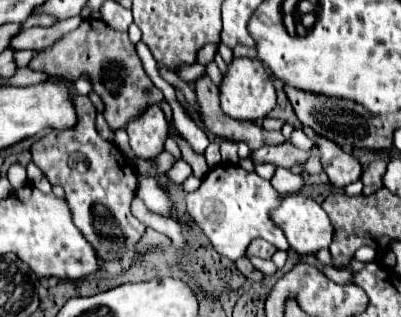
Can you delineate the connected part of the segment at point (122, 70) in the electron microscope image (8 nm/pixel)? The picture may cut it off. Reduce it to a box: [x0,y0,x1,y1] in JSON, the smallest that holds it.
[28,19,164,131]

